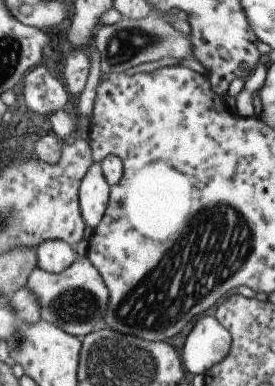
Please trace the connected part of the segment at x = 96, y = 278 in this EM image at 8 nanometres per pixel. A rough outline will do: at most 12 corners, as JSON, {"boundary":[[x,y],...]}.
{"boundary":[[87,256],[26,285],[74,338],[107,327],[108,288]]}

